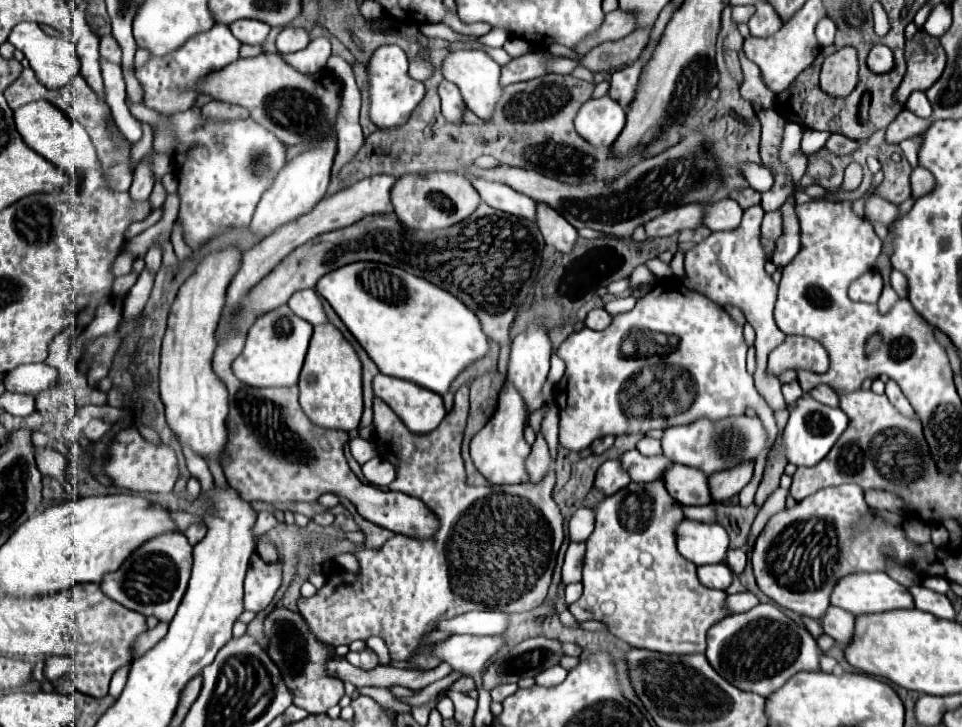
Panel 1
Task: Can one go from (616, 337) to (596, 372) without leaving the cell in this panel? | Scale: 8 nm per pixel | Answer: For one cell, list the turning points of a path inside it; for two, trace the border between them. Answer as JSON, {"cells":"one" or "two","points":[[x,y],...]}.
{"cells":"one","points":[[595,355]]}

